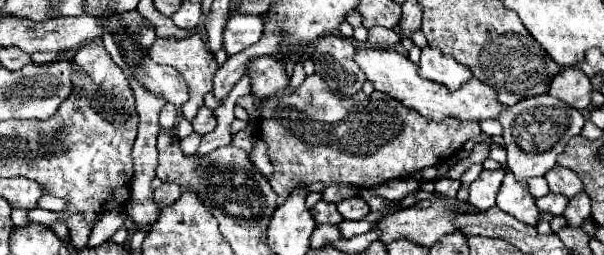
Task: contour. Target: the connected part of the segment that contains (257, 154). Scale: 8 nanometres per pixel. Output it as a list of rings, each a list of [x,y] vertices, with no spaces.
[[[257,139],[253,151],[249,153],[249,159],[255,163],[255,167],[257,167],[265,177],[271,177],[273,167],[271,167],[271,161],[269,161],[269,155],[267,155],[267,147],[265,147],[265,143],[263,143],[261,139]]]

